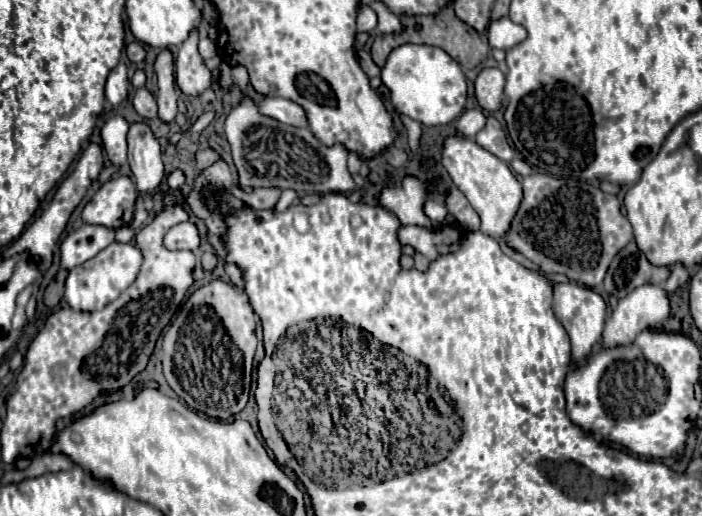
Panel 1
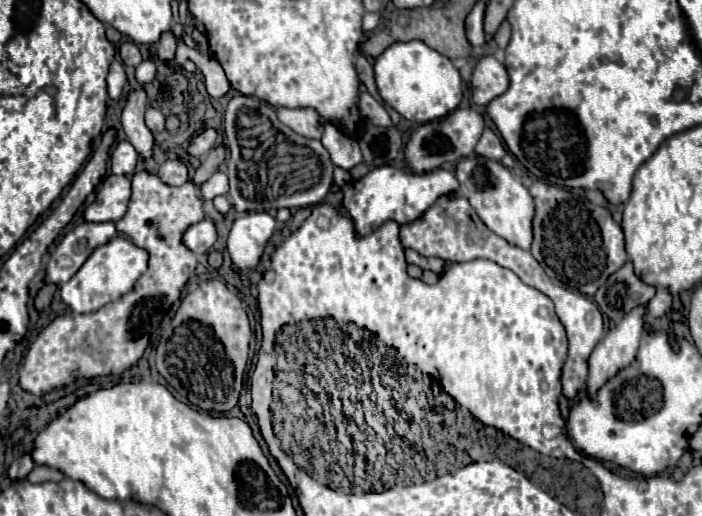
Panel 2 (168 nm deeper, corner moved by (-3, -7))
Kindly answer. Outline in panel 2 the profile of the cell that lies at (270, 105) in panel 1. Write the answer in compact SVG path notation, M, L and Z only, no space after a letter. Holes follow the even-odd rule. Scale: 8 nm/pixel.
M276 109L276 115L280 117L280 121L284 125L288 125L294 133L302 135L302 137L308 137L308 139L320 139L322 137L322 123L320 123L320 117L314 109Z

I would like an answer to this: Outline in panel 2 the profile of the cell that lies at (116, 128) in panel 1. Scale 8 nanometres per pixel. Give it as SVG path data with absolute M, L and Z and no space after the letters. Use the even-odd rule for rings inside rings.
M118 141L110 155L110 171L114 175L130 175L136 167L138 155L130 141Z

